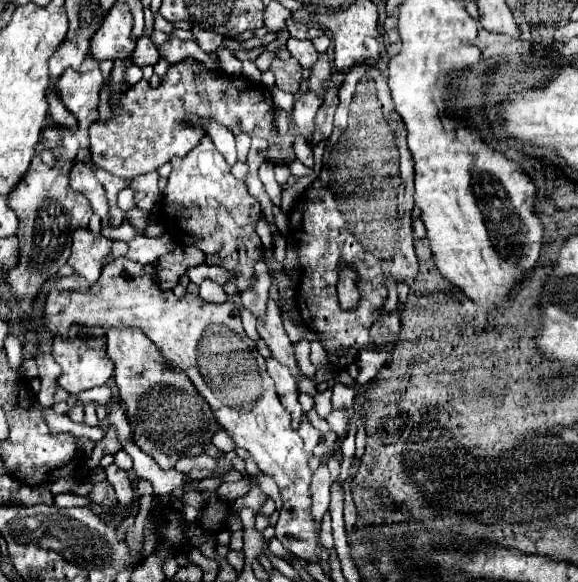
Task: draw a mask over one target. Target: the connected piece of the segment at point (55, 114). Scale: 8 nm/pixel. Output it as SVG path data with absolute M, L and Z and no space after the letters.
M54 85L48 89L48 101L50 101L50 111L48 111L48 121L64 127L74 127L76 119L68 113L68 109L62 105L58 95L54 93Z

